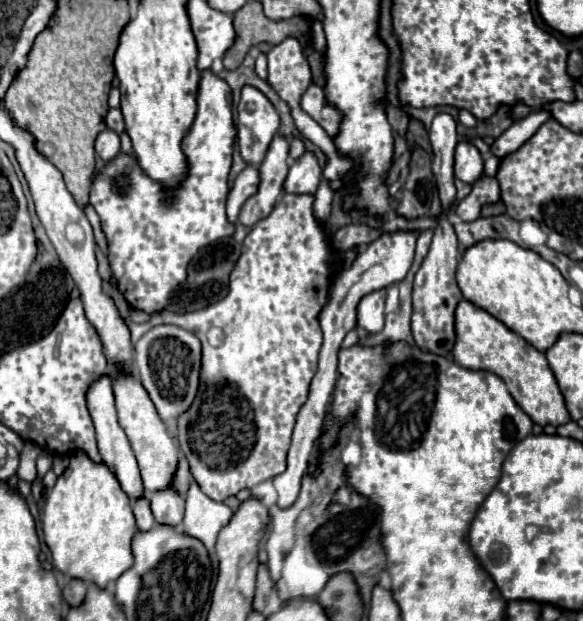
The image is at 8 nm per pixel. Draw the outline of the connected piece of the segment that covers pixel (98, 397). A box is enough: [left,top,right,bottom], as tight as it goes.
[86,374,144,500]

